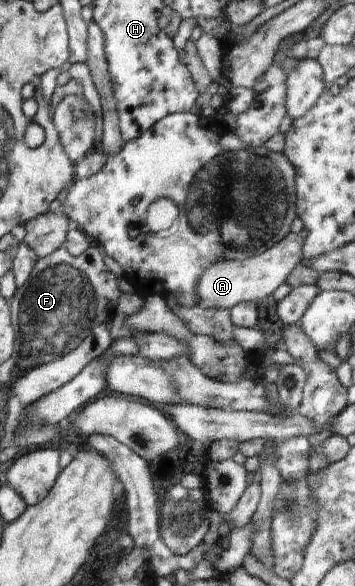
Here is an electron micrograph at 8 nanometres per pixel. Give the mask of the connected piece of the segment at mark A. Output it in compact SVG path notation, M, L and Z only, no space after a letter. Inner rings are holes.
M289 232L279 243L266 249L263 253L249 256L249 259L223 259L213 263L203 271L197 283L197 307L203 309L217 308L230 310L241 302L257 302L271 296L286 282L289 273L304 259L301 235Z

